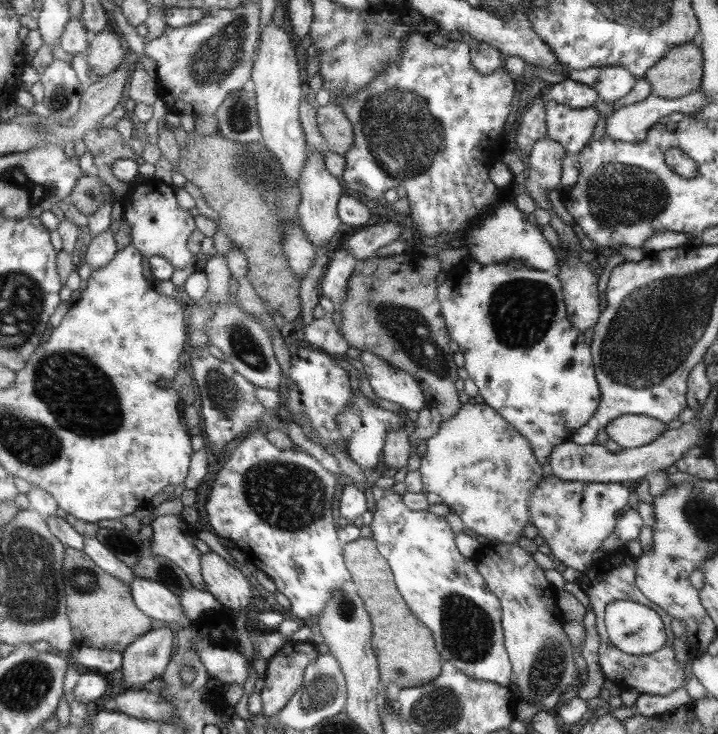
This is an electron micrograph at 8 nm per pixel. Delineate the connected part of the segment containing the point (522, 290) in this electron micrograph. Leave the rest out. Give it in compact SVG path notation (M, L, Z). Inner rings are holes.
M514 259L491 265L483 265L474 260L466 261L464 264L468 264L466 270L462 267L455 269L447 275L447 280L438 285L438 300L442 304L442 312L445 313L449 337L459 344L459 353L464 355L464 368L469 377L474 380L474 384L478 386L479 394L484 398L484 402L497 409L510 424L518 429L519 433L526 436L528 444L533 448L534 455L537 456L538 463L546 464L552 449L556 445L571 440L578 430L589 423L600 406L601 387L596 377L596 368L593 366L592 349L586 344L582 331L578 327L574 327L570 321L569 312L566 312L565 296L562 296L561 280L554 271L530 268Z

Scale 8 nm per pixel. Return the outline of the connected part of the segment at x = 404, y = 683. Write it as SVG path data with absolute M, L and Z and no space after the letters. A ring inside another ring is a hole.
M358 538L345 547L345 560L358 597L365 601L373 622L372 645L381 663L382 685L386 688L420 687L429 684L441 674L444 658L438 652L433 633L414 616L408 602L397 588L396 578L390 572L388 561L377 549L373 538Z

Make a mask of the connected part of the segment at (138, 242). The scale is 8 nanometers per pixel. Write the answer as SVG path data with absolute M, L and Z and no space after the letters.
M145 178L142 182L135 182L126 197L121 198L125 212L123 218L132 229L132 245L141 251L141 254L150 258L161 256L174 266L183 268L194 256L189 249L189 238L194 226L194 218L178 208L174 190L170 185L158 182L156 178Z

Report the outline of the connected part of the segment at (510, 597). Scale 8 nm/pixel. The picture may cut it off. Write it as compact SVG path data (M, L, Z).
M488 544L477 551L474 560L489 590L496 594L502 603L501 624L506 624L505 647L509 652L509 659L514 660L514 668L518 668L513 678L513 682L520 687L520 697L516 697L516 702L530 701L540 706L540 710L554 712L554 706L560 702L560 696L566 693L568 686L578 676L578 670L574 666L574 645L560 620L552 618L560 616L560 608L554 602L554 586L546 579L544 570L536 564L536 560L526 552L517 544Z

